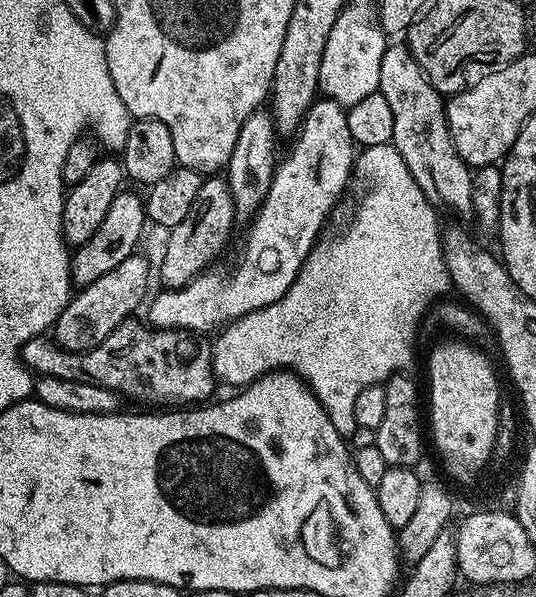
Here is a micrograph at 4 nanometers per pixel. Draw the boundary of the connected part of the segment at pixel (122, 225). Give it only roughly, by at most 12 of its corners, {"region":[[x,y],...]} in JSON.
{"region":[[128,188],[101,228],[74,247],[71,281],[82,288],[140,249],[147,208]]}

